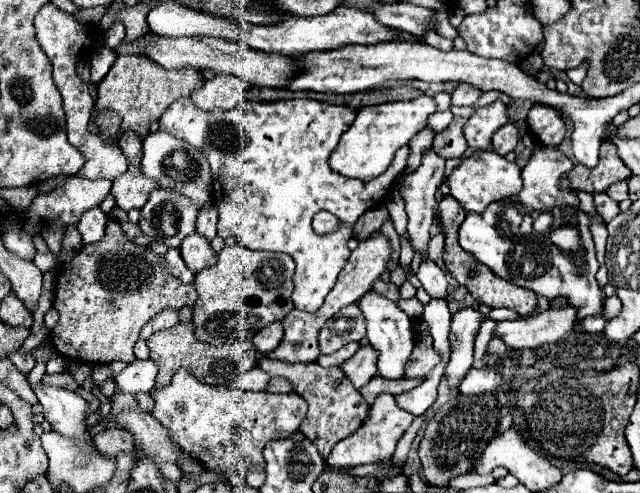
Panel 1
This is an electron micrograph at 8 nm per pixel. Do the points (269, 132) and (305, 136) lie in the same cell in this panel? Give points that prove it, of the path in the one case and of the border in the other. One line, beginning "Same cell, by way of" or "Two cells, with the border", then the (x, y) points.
Same cell, by way of (294, 127)

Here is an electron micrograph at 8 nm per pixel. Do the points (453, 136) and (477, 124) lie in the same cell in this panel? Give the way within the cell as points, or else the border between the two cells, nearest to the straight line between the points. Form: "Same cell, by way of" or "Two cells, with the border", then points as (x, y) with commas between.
Two cells, with the border (470, 150), (470, 146), (467, 144), (463, 128), (464, 123), (466, 123), (466, 121), (474, 114), (476, 108)

